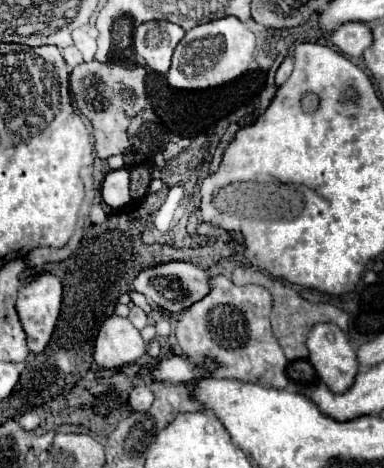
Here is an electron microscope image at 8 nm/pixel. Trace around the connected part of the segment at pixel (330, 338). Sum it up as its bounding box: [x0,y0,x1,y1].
[307,324,359,392]

